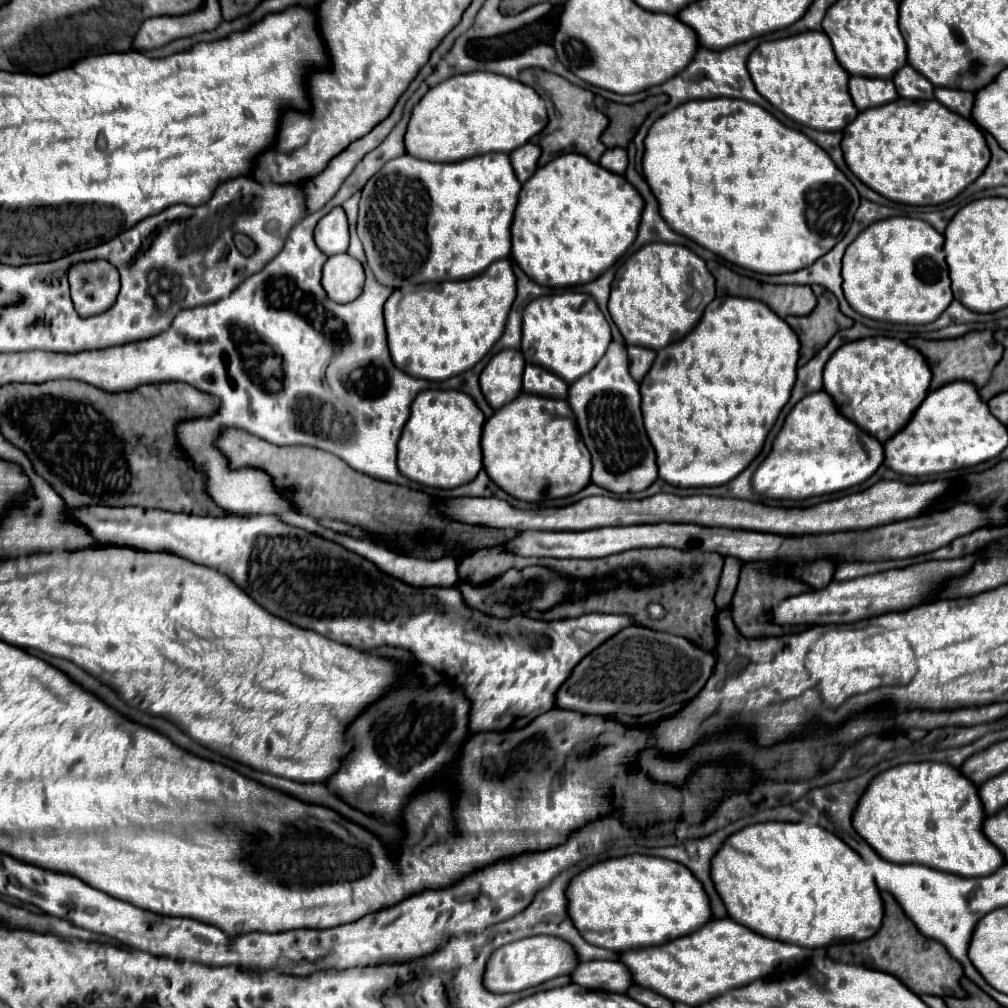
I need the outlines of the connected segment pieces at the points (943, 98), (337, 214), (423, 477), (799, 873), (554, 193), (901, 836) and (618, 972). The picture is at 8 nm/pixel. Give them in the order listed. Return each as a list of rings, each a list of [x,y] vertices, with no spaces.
[[[935,88],[935,98],[945,104],[949,110],[971,118],[971,108],[973,108],[973,94],[971,92],[963,92],[963,90],[955,90],[955,88]]]
[[[333,208],[315,226],[315,244],[327,256],[341,254],[349,246],[349,226],[343,208]]]
[[[425,390],[413,406],[399,440],[399,470],[421,484],[433,488],[457,488],[479,474],[483,468],[481,430],[485,416],[475,400],[459,390]]]
[[[763,822],[763,824],[753,824],[753,826],[747,826],[739,832],[731,834],[711,860],[711,880],[717,888],[717,894],[721,896],[723,904],[725,904],[727,914],[729,914],[731,920],[737,920],[737,924],[745,924],[749,930],[753,930],[761,936],[781,940],[781,942],[787,942],[787,944],[797,944],[797,946],[811,948],[811,950],[827,948],[835,942],[839,942],[839,940],[867,940],[879,930],[881,920],[883,920],[883,902],[881,902],[877,884],[875,884],[873,876],[865,872],[865,864],[857,856],[857,852],[853,852],[845,842],[841,842],[831,832],[827,832],[819,826],[803,824],[803,822],[797,822],[797,824],[793,824],[793,822]]]
[[[561,154],[537,168],[519,192],[511,224],[511,258],[533,282],[547,288],[569,288],[591,282],[613,266],[633,244],[641,222],[641,210],[643,198],[623,176],[607,172],[581,154]]]
[[[911,762],[889,768],[869,782],[867,792],[863,792],[857,812],[853,814],[853,828],[857,828],[857,832],[861,832],[861,836],[865,836],[865,840],[869,840],[877,852],[881,852],[883,860],[913,864],[911,860],[917,858],[919,864],[929,868],[973,878],[993,874],[997,866],[1003,864],[1001,852],[981,832],[983,818],[985,812],[977,796],[977,788],[957,768],[943,762]]]
[[[609,960],[581,962],[571,972],[571,980],[581,988],[601,988],[603,992],[625,992],[631,986],[631,974],[625,964]]]

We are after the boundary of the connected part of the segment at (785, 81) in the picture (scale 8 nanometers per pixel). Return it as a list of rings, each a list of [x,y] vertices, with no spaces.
[[[805,32],[783,40],[761,42],[749,56],[747,68],[757,92],[801,126],[821,132],[839,132],[857,116],[847,88],[849,74],[837,62],[825,32]]]

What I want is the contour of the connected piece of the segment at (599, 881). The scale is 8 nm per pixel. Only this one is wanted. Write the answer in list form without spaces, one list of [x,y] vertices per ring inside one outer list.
[[[645,854],[611,858],[577,874],[567,886],[567,912],[589,944],[615,952],[663,944],[711,920],[701,882],[683,864]]]

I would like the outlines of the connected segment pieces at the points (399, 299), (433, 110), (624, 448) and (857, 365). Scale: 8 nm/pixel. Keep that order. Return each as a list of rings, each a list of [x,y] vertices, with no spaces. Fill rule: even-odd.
[[[507,258],[469,280],[397,288],[383,306],[393,364],[423,380],[447,380],[471,370],[501,338],[513,300],[515,276]]]
[[[469,72],[433,86],[413,108],[405,152],[433,162],[459,162],[489,152],[513,152],[547,126],[547,106],[525,84],[493,72]]]
[[[611,342],[597,368],[571,384],[567,402],[593,456],[591,480],[597,486],[615,494],[629,494],[647,490],[657,480],[657,456],[643,428],[639,384],[629,374],[625,344]]]
[[[875,336],[843,344],[825,366],[825,390],[833,396],[839,410],[881,442],[899,432],[929,390],[929,364],[921,352],[901,340]]]

